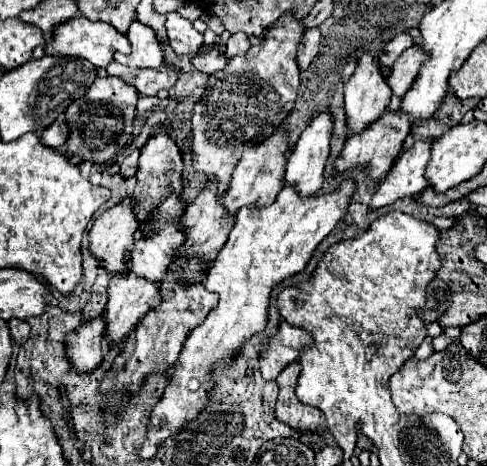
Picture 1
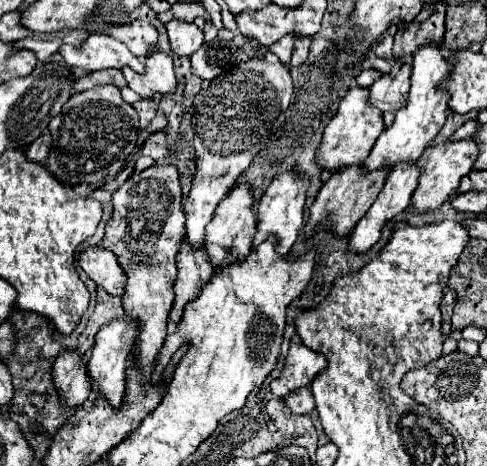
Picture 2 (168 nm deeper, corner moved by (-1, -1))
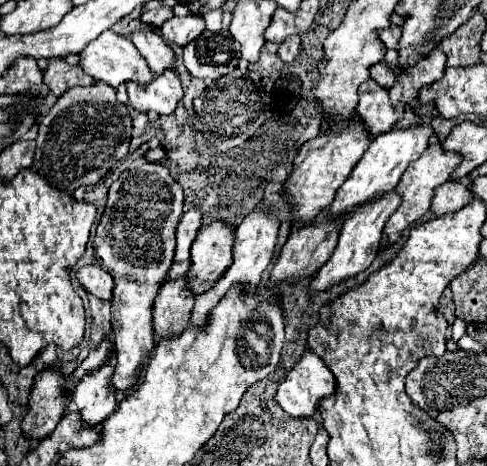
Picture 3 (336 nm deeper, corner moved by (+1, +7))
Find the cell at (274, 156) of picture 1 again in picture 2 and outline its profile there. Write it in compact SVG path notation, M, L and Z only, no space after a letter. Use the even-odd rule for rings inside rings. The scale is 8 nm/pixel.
M238 184L218 204L216 214L214 214L212 222L208 224L206 238L204 238L208 256L214 260L216 270L222 268L224 264L230 264L232 260L244 260L244 256L248 256L248 252L252 248L252 238L256 234L256 224L258 224L254 202L256 200L252 196L252 188L248 188L248 184Z

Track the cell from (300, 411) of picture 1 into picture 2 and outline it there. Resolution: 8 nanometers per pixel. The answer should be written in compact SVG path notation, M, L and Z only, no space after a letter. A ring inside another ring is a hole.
M302 386L294 392L290 392L286 398L284 398L284 404L290 408L290 412L294 414L312 414L314 410L314 398L312 398L312 392L310 392L310 386Z

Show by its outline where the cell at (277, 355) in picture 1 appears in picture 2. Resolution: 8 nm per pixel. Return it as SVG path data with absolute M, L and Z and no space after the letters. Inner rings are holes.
M296 338L290 342L286 362L284 362L280 376L270 382L270 392L278 398L284 398L288 392L310 384L316 372L322 372L324 366L326 366L326 358L320 352L306 348Z

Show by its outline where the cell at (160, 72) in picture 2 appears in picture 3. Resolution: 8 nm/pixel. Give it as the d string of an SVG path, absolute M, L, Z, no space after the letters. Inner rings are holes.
M164 72L150 82L150 88L138 88L138 84L126 84L130 106L138 112L150 114L156 112L158 116L172 114L182 100L182 84L176 72Z

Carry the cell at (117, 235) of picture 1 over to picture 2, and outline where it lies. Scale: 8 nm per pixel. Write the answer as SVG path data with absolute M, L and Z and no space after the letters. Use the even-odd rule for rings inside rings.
M90 246L90 248L84 248L84 254L80 254L78 264L98 286L104 286L106 292L114 296L124 294L128 276L120 268L114 252L102 246Z

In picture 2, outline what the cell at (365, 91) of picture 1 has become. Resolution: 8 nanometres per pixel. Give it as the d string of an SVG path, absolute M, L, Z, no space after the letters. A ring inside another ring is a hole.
M360 86L350 88L348 94L344 96L344 100L340 102L336 116L328 122L328 126L324 130L324 138L322 138L322 144L318 148L320 166L326 170L338 170L342 166L364 162L368 158L376 138L380 136L380 132L384 128L386 126L384 126L382 112L370 102L370 90L360 88Z

